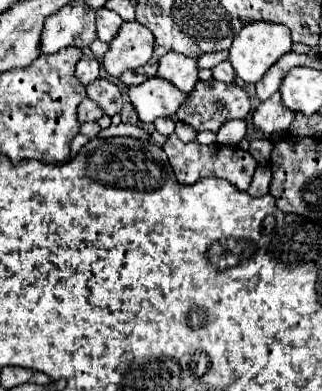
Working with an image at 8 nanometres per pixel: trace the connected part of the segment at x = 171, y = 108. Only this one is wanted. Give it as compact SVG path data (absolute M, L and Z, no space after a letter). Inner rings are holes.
M151 77L141 85L129 85L127 91L129 101L143 123L153 123L157 117L175 115L187 97L175 85L169 85L169 81L159 77Z

